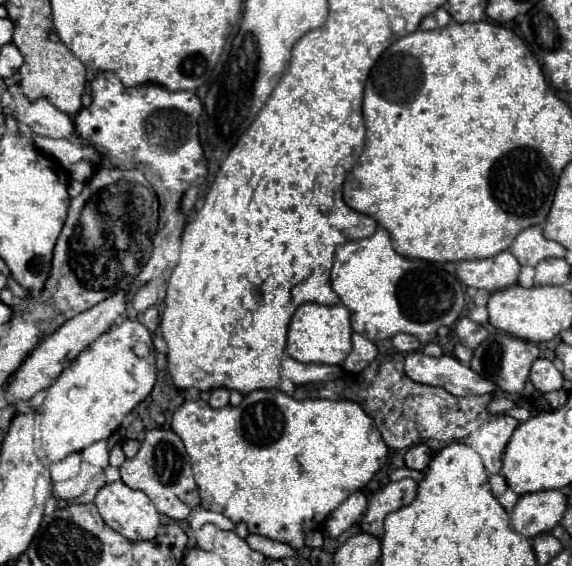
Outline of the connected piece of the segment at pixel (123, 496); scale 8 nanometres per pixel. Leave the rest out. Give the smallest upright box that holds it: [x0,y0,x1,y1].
[94,481,160,541]

